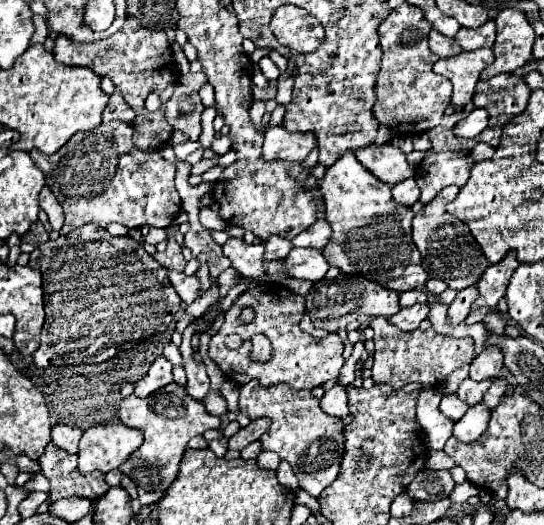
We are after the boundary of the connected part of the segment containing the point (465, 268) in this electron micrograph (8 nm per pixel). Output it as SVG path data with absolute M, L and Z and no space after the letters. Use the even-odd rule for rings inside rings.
M455 185L445 187L445 191L441 191L429 205L423 207L421 213L413 217L413 241L421 251L427 275L433 279L441 279L461 291L471 285L477 285L483 271L489 267L489 261L485 259L481 247L475 243L475 237L467 231L467 225L461 223L457 217L449 215L445 209L445 205L457 197L457 191L459 187Z

